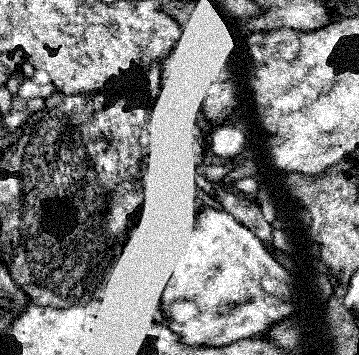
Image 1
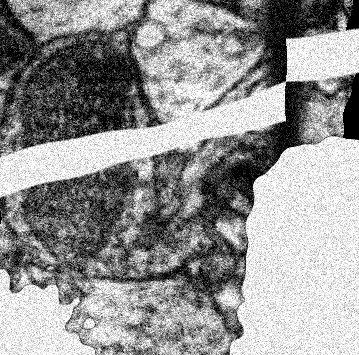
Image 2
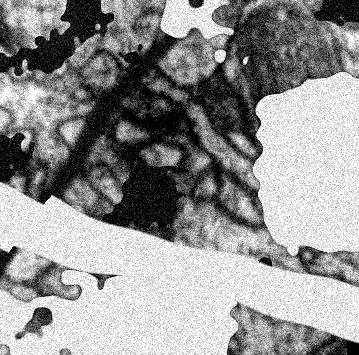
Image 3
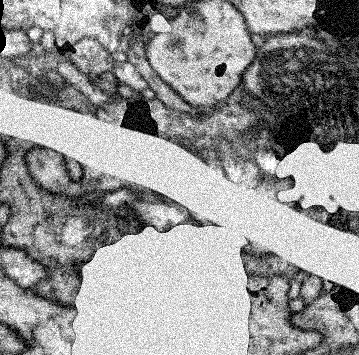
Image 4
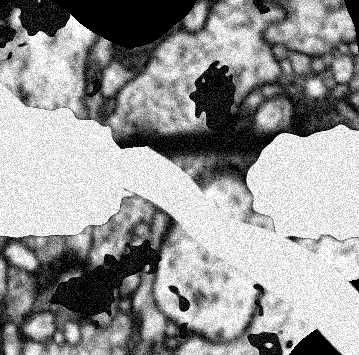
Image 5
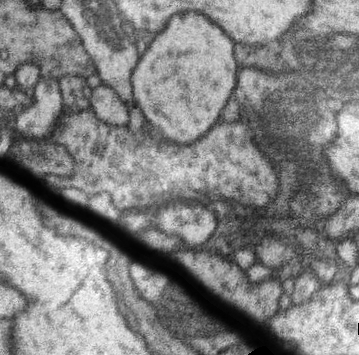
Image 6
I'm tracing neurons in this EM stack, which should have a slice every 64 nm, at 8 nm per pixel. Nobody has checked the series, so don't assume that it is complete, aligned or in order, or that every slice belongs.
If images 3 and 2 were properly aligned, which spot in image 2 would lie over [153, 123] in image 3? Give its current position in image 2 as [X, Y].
[237, 188]

